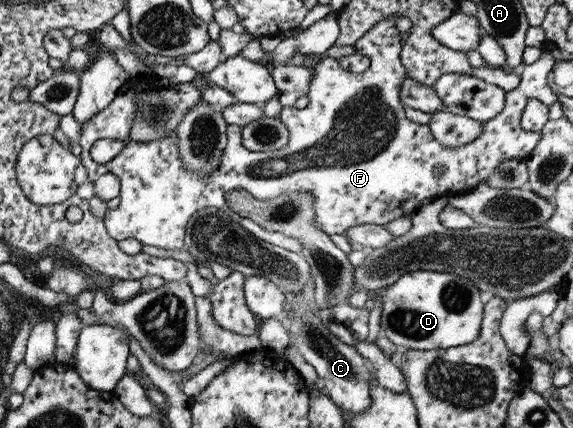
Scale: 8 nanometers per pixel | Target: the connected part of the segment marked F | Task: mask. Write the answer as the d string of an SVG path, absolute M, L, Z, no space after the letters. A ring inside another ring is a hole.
M384 17L379 20L372 30L368 30L358 42L354 42L353 48L356 54L369 58L369 66L361 73L345 71L334 58L324 55L314 66L308 81L308 90L305 92L307 105L297 109L283 107L278 119L285 124L289 132L288 142L280 150L270 152L252 152L246 150L240 143L240 127L237 124L229 124L225 127L227 141L223 148L221 161L215 169L206 175L199 175L194 171L185 169L178 152L178 135L172 133L167 137L153 141L136 142L129 138L129 132L137 112L135 94L137 92L150 92L156 78L151 74L140 74L136 78L129 77L120 92L96 114L81 122L78 144L81 148L80 162L84 166L87 180L93 184L98 176L109 172L116 176L119 183L120 201L114 209L107 209L102 220L106 232L115 241L125 238L135 238L144 246L156 246L166 250L185 249L183 246L183 233L185 224L192 213L205 207L215 207L230 216L251 235L258 237L268 244L299 253L301 244L296 237L289 237L279 232L269 231L258 226L250 219L242 218L230 211L225 203L224 194L230 190L244 190L255 199L268 200L276 198L285 192L309 192L313 196L314 218L313 223L322 232L328 235L343 233L347 228L361 224L383 225L395 218L411 216L416 212L419 204L430 197L448 196L456 192L476 187L478 184L492 176L492 173L501 165L501 162L510 159L522 159L528 157L540 135L535 132L526 132L519 126L520 115L529 98L534 98L545 105L557 100L557 95L547 85L547 74L555 65L552 55L542 52L534 62L523 65L519 70L519 83L505 93L504 106L488 121L482 122L480 135L454 148L443 147L429 131L427 124L416 124L405 117L404 106L399 97L402 79L407 71L399 59L401 50L398 42L398 30L394 27L396 17ZM100 138L111 138L126 143L120 153L110 161L97 164L90 159L90 146ZM440 166L442 175L436 177L434 168Z

